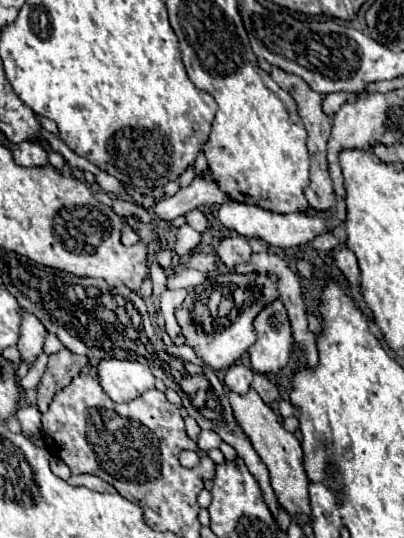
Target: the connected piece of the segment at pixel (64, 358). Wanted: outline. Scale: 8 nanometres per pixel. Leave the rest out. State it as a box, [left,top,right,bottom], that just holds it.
[38,348,90,412]

